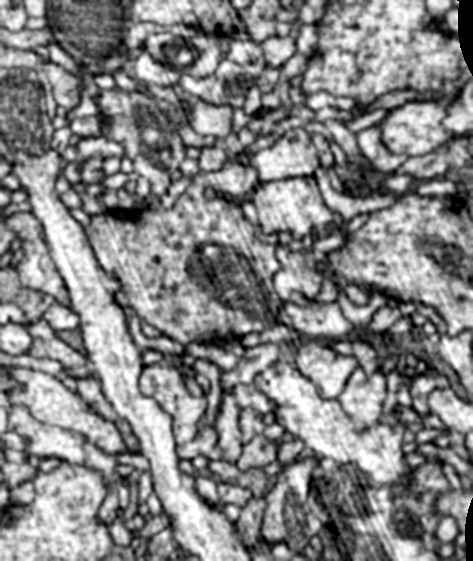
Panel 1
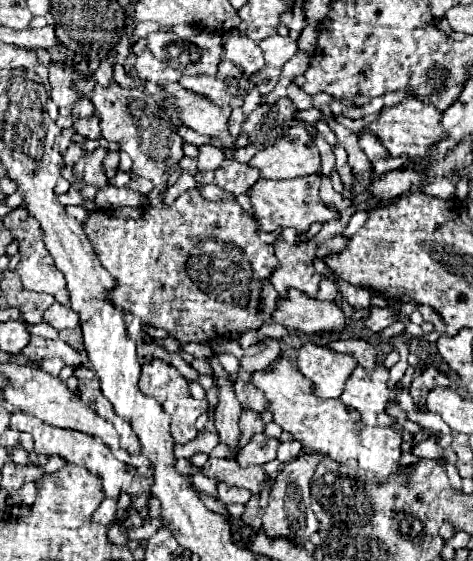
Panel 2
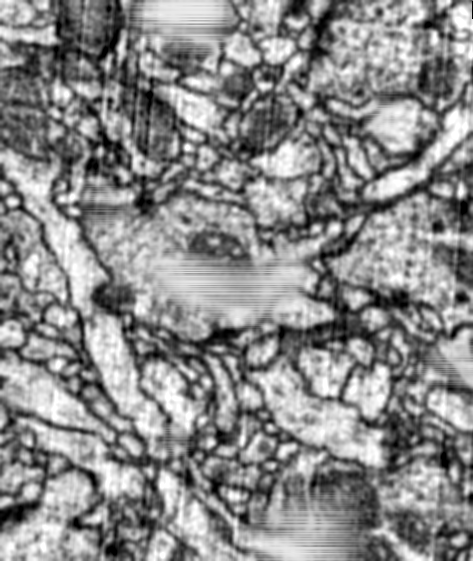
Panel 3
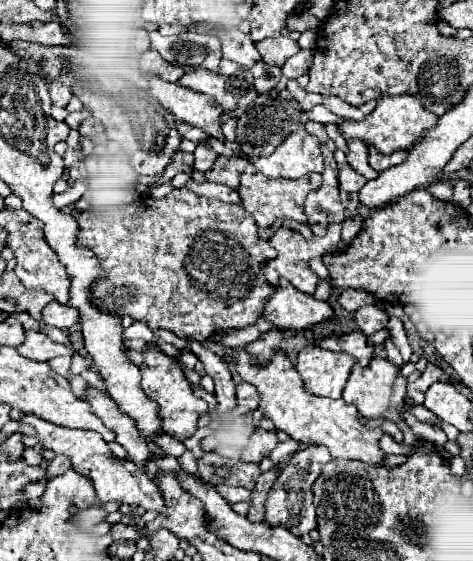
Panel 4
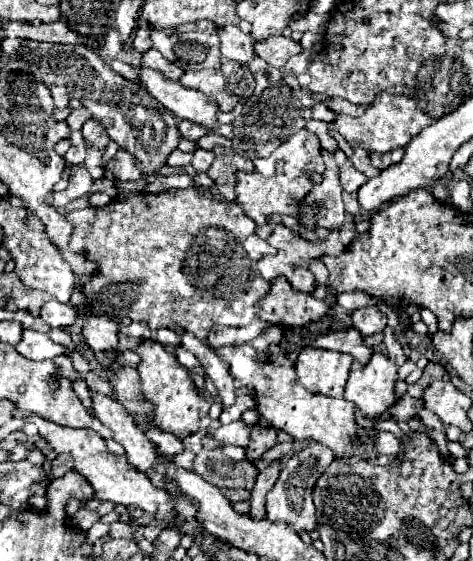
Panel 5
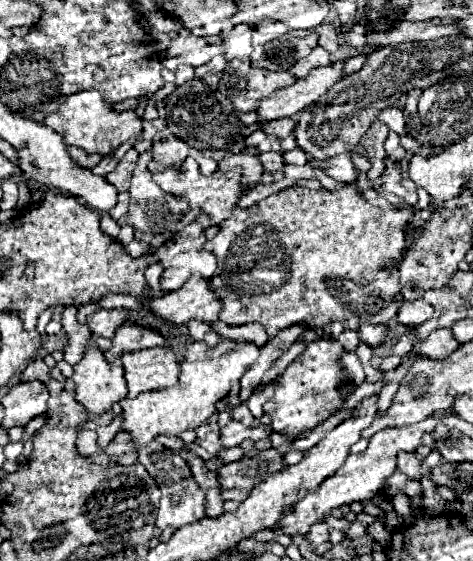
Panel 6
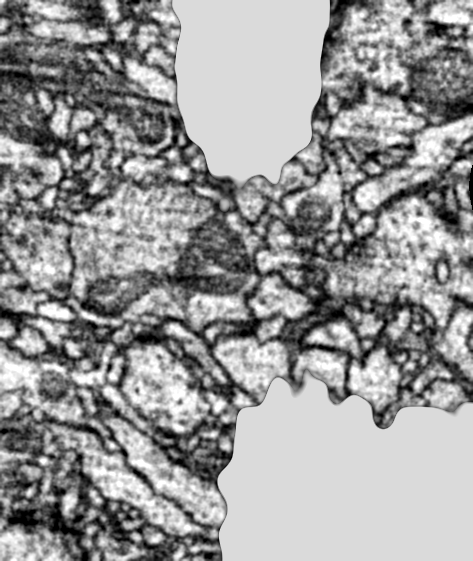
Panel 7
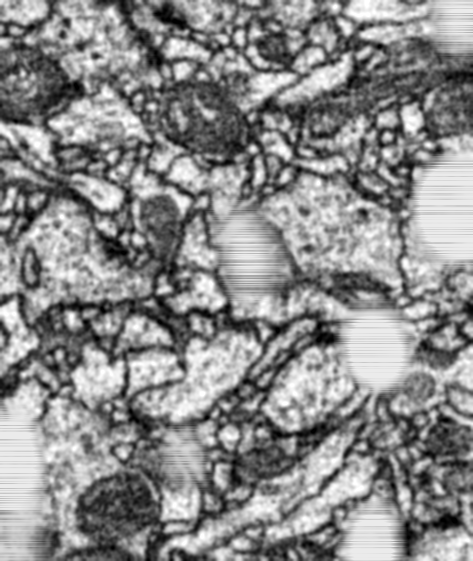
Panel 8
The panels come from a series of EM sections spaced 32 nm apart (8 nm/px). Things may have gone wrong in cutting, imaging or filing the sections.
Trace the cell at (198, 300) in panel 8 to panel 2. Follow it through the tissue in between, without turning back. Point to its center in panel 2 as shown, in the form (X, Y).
(305, 315)

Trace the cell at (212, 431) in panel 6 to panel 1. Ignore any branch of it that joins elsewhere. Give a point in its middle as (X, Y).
(260, 452)

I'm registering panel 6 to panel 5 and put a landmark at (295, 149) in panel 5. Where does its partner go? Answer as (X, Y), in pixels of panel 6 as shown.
(177, 149)

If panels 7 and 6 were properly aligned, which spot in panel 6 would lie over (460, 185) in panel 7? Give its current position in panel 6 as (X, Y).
(12, 185)

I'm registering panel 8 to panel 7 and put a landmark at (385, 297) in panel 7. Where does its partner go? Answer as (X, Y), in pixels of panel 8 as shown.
(87, 297)

